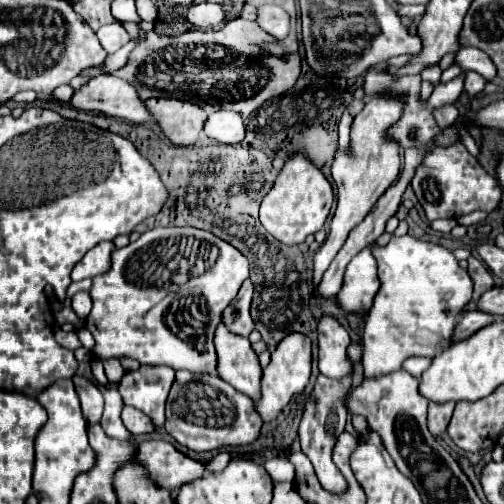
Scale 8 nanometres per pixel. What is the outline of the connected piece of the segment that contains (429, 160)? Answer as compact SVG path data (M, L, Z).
M460 142L450 148L434 148L418 166L412 178L412 188L428 220L460 218L474 210L492 212L502 196L498 180L490 176Z

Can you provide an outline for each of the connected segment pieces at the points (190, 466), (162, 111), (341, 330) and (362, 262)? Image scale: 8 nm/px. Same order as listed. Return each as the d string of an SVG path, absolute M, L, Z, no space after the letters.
M144 440L140 442L138 460L150 470L150 476L164 488L176 488L204 476L204 464L178 452L170 442Z
M150 98L144 104L174 146L190 146L202 134L206 114L196 104L174 98Z
M322 314L318 320L318 366L320 372L330 378L342 378L350 370L350 362L346 358L346 348L350 344L350 336L346 328L338 322L338 318L330 314Z
M364 248L346 266L344 284L342 284L342 290L338 292L338 302L344 310L358 314L362 308L366 310L370 308L378 288L380 288L380 282L376 274L376 260L372 258L370 250Z

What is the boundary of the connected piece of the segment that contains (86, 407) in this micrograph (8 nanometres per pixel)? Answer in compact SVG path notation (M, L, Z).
M74 376L72 380L74 380L76 392L78 392L78 398L82 404L82 414L86 418L86 422L88 424L99 423L104 410L102 392L96 387L96 384L92 384L90 380L86 380L82 376Z

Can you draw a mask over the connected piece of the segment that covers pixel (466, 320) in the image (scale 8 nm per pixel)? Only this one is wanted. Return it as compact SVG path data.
M474 310L474 312L464 314L464 316L458 320L458 324L456 324L456 338L452 338L452 342L458 342L458 340L462 340L462 338L472 336L474 332L478 332L478 330L484 328L484 326L488 326L490 322L494 322L494 316L484 314L484 312L480 312L480 310Z

